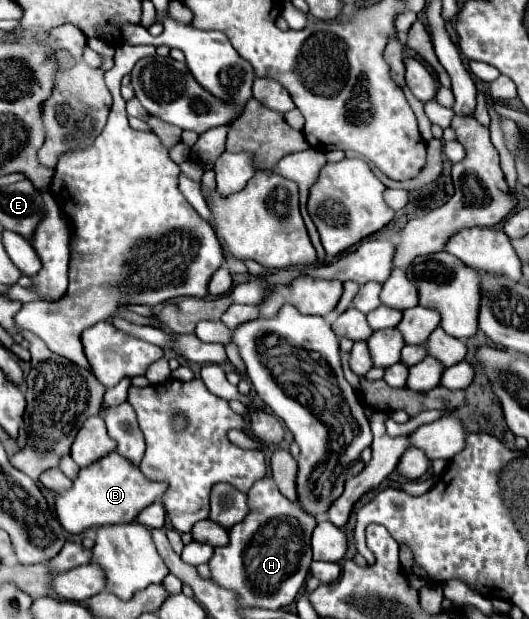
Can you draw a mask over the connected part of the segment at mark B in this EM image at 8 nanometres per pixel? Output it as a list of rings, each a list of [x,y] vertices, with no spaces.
[[[113,451],[105,455],[105,459],[81,469],[73,479],[73,487],[55,495],[55,517],[71,535],[79,535],[85,529],[103,523],[131,523],[137,513],[151,505],[163,491],[165,483],[153,483],[145,479],[139,467],[129,465],[129,461]]]

